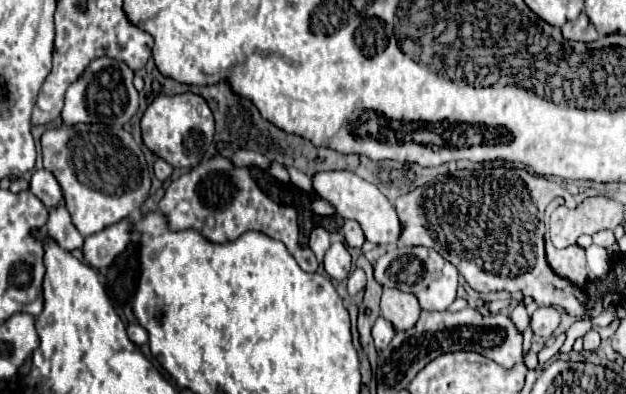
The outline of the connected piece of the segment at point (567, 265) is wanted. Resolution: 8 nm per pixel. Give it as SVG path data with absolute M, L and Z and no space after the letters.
M547 239L545 249L547 249L547 261L555 269L555 273L559 273L561 277L567 277L577 287L585 285L587 263L585 263L585 251L579 245L555 249Z

